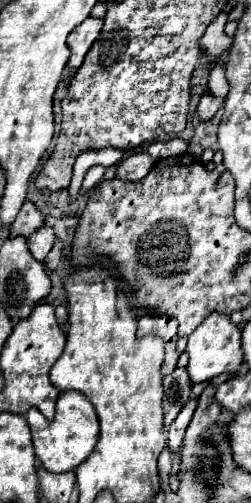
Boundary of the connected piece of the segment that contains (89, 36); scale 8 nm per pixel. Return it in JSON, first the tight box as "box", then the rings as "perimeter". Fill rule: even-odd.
{"box":[68,18,104,68],"perimeter":[[[88,18],[70,32],[70,36],[68,36],[68,46],[72,50],[72,56],[68,60],[70,66],[78,68],[84,62],[84,56],[90,50],[90,44],[96,42],[102,26],[104,26],[102,18]]]}

